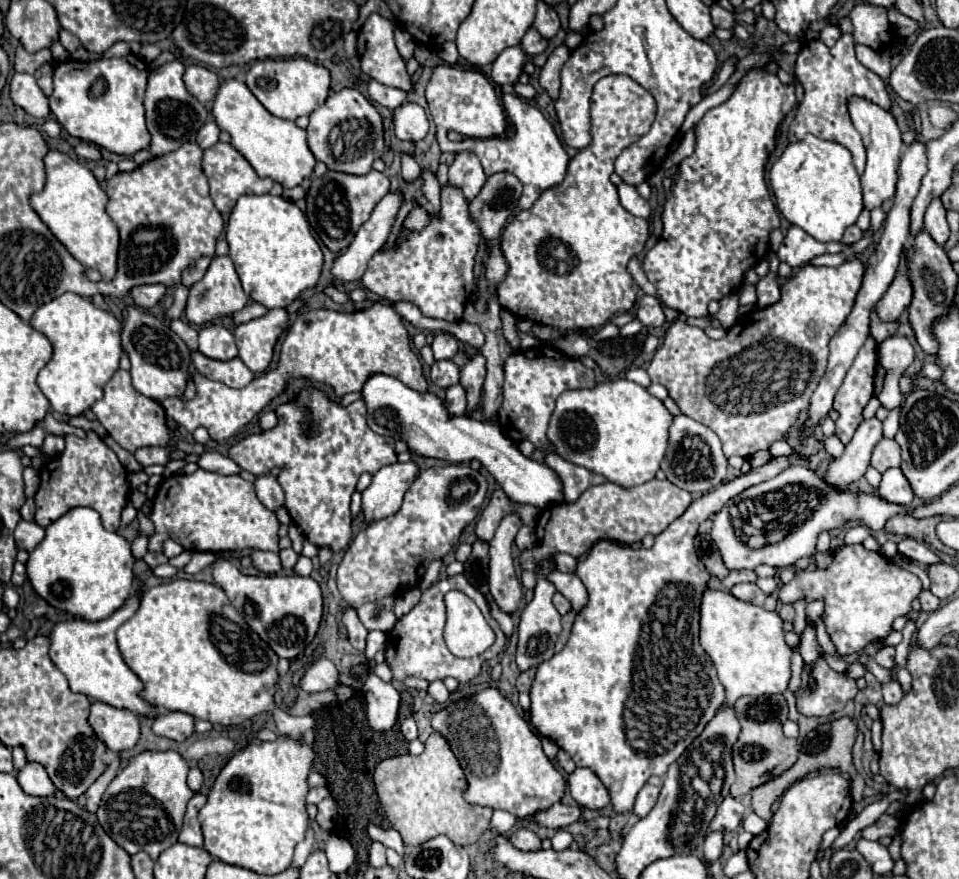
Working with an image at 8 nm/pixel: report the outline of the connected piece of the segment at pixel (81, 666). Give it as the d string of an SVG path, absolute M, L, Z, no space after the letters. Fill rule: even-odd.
M130 597L126 601L126 605L120 607L114 615L97 622L81 619L57 622L56 627L52 629L52 635L50 635L50 643L52 643L50 659L66 675L72 691L84 693L84 695L98 699L102 703L108 703L112 707L128 709L134 715L156 719L158 709L142 697L144 683L124 663L116 641L116 631L126 619L130 619L136 613L138 603L140 603L140 597Z

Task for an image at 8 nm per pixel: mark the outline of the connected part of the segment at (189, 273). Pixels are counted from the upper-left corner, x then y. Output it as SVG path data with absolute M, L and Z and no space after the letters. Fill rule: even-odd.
M202 257L202 259L198 259L192 267L188 267L188 269L182 273L182 283L184 283L186 287L190 287L192 283L200 281L200 279L204 277L204 273L206 273L210 261L212 261L210 257Z

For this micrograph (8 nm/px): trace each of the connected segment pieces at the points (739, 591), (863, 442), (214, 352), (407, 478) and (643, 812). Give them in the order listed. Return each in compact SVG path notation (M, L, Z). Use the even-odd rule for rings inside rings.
M738 583L738 585L734 585L734 587L730 589L730 593L732 593L736 599L748 601L748 603L752 603L752 605L764 605L764 599L766 599L764 591L762 591L758 585L754 585L754 583Z
M878 417L864 419L858 425L852 441L846 445L844 455L840 459L834 459L828 465L824 479L832 487L838 487L838 489L846 489L850 483L860 479L866 473L866 469L870 467L872 451L882 437L884 437L882 421Z
M210 325L200 331L200 353L210 359L230 361L238 355L234 335L222 325Z
M414 461L382 467L374 475L370 487L362 493L364 523L370 525L390 515L396 515L402 505L406 489L416 479L416 473L418 467Z
M644 785L636 797L636 803L634 803L634 813L638 817L646 817L652 807L656 805L658 801L658 793L660 793L660 787L654 787L654 785Z

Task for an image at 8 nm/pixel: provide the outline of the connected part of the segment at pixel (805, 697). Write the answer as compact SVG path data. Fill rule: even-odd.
M824 659L814 665L814 671L804 666L802 671L802 685L796 693L798 711L804 715L830 715L834 711L844 709L846 701L854 699L858 693L856 681L845 673L836 673L828 667ZM814 677L816 685L812 693L808 693L808 679ZM812 703L818 705L812 705Z

